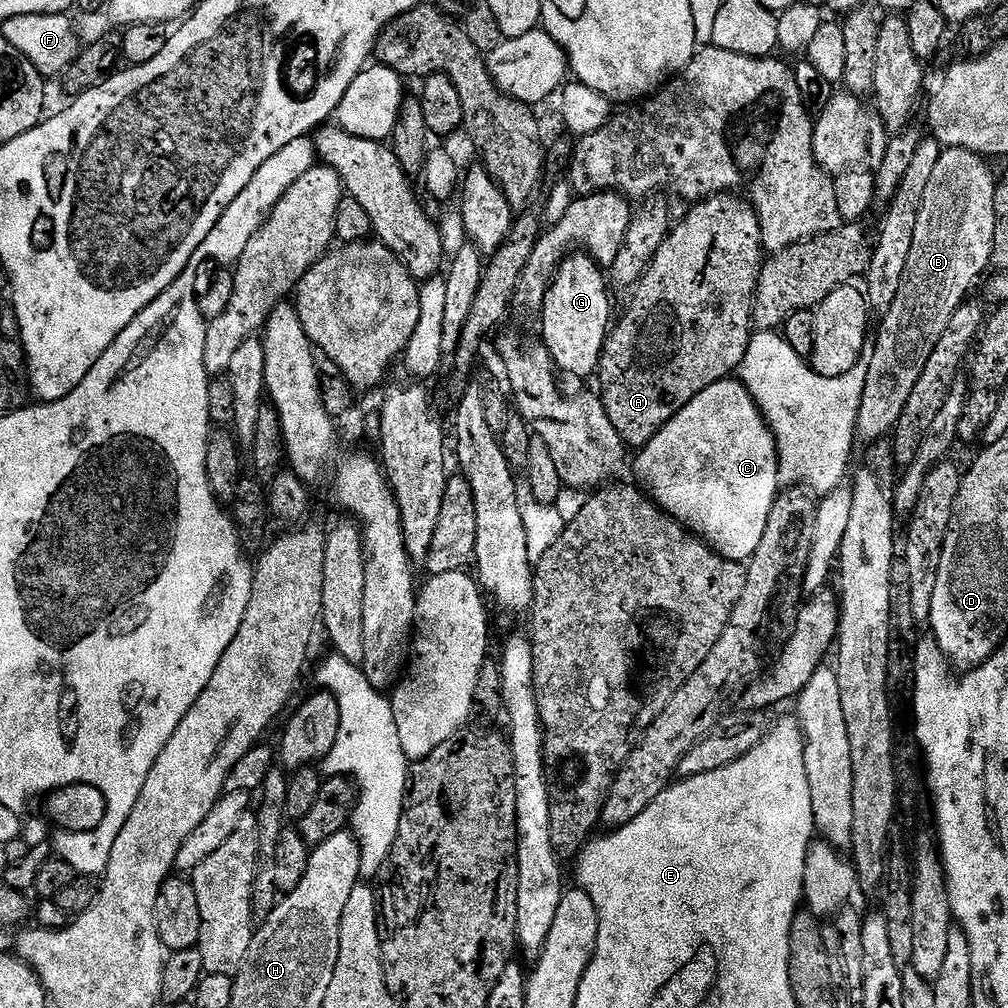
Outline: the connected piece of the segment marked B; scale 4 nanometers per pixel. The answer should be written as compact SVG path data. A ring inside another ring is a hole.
M944 148L927 183L926 194L923 195L922 208L918 213L918 222L914 231L914 242L910 249L909 261L902 275L898 296L894 299L888 313L882 316L884 325L880 333L875 333L876 349L867 357L866 390L862 390L862 406L856 419L856 434L861 441L875 442L883 440L896 427L898 418L902 418L902 409L914 391L918 378L922 378L922 370L926 370L926 362L930 362L930 354L934 354L934 346L938 346L942 334L946 334L946 326L950 326L950 318L954 318L954 310L969 299L972 287L980 280L984 271L989 271L994 250L994 194L997 177L992 177L992 168L985 157L979 156L965 148Z

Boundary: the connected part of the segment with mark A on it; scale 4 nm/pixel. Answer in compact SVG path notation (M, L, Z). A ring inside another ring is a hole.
M717 192L715 196L693 203L689 208L692 209L685 214L684 221L681 224L679 221L662 242L658 254L652 259L652 265L648 267L648 273L642 277L639 284L635 285L634 291L631 293L631 295L633 294L632 301L629 302L624 317L620 322L618 320L611 329L608 339L604 341L604 353L600 355L599 395L604 401L604 409L610 422L614 422L614 430L618 430L625 445L632 450L639 450L651 442L654 434L658 434L658 430L662 430L662 426L666 426L666 422L670 422L670 418L674 418L674 414L678 414L678 410L682 410L694 398L698 398L698 394L702 394L702 390L714 386L720 380L729 379L739 369L742 358L750 355L750 345L754 335L752 312L755 310L760 271L766 261L762 226L759 225L756 210L743 195L731 192Z

